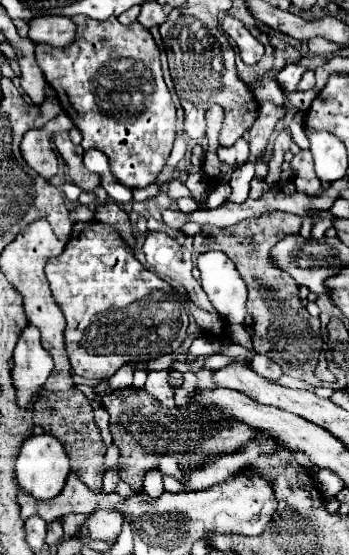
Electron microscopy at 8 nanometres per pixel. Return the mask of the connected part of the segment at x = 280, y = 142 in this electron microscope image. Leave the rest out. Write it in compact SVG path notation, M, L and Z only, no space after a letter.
M280 131L280 133L276 135L276 139L274 139L272 157L270 157L270 163L268 163L270 175L268 175L268 179L264 181L270 189L276 189L276 179L280 177L280 165L282 165L282 161L284 161L284 155L290 151L292 143L294 143L294 141L292 141L292 135L290 135L288 131Z

